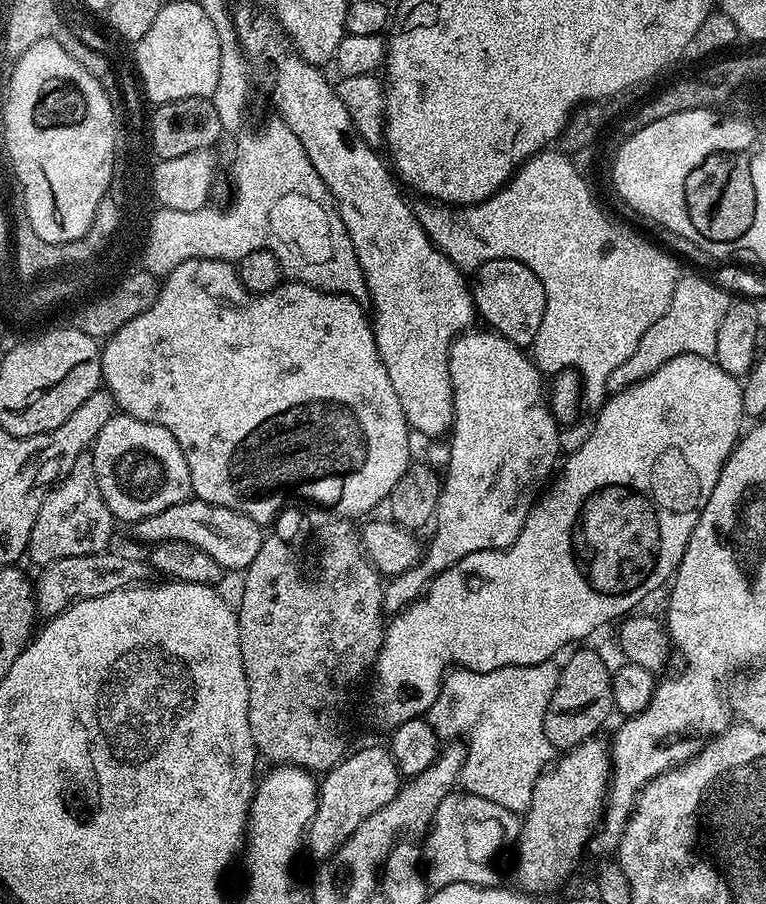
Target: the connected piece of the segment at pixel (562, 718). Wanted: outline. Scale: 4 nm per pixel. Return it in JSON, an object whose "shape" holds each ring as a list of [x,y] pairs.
{"shape":[[[580,646],[575,649],[576,652],[568,661],[565,662],[564,668],[559,669],[560,677],[556,683],[554,694],[546,706],[546,718],[544,732],[556,750],[569,750],[578,747],[584,740],[595,737],[608,720],[608,715],[613,715],[612,706],[612,678],[613,673],[608,672],[608,664],[592,648]]]}

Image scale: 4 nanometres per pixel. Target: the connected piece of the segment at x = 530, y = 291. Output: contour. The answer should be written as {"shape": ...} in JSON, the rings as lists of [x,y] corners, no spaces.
{"shape":[[[502,258],[494,262],[486,262],[475,269],[471,277],[470,287],[472,301],[476,307],[477,317],[485,320],[487,327],[500,336],[505,336],[519,348],[528,350],[538,338],[538,326],[544,324],[546,314],[546,290],[542,282],[522,262],[514,262],[510,258]]]}

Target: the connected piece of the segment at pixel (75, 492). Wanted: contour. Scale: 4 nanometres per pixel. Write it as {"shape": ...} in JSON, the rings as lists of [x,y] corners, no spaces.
{"shape":[[[82,455],[44,495],[38,518],[34,518],[34,530],[30,530],[27,559],[39,566],[47,566],[62,558],[82,558],[109,551],[112,524],[114,517],[102,498],[102,490],[98,490],[98,474],[94,474],[92,457]]]}

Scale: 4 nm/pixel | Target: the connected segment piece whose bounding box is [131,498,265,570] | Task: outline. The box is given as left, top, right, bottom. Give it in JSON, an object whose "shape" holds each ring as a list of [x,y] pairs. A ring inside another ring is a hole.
{"shape":[[[195,498],[183,500],[181,504],[170,506],[145,520],[137,520],[131,528],[144,546],[160,544],[164,540],[190,542],[190,546],[198,546],[198,550],[210,554],[210,558],[214,558],[214,562],[218,562],[224,570],[228,568],[247,570],[250,562],[254,562],[254,558],[258,555],[265,537],[261,525],[246,518],[246,514],[238,514],[238,510],[214,506],[210,502]]]}

